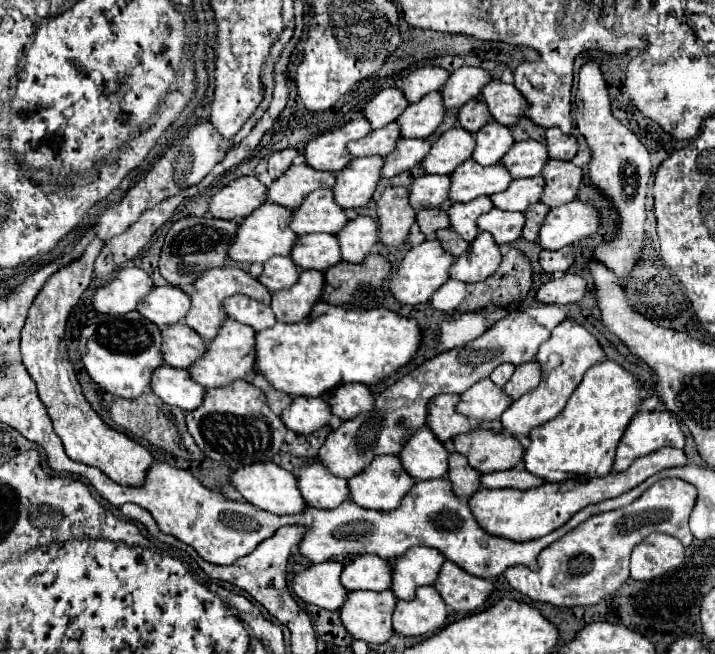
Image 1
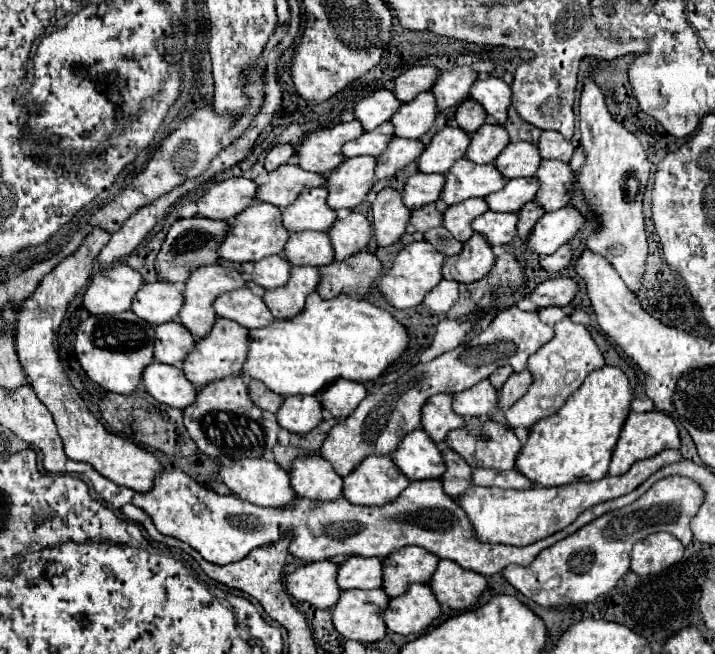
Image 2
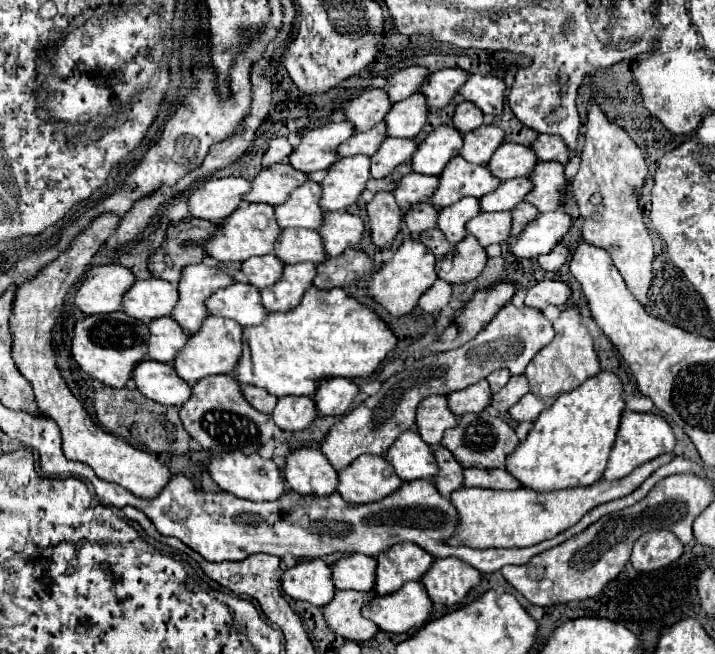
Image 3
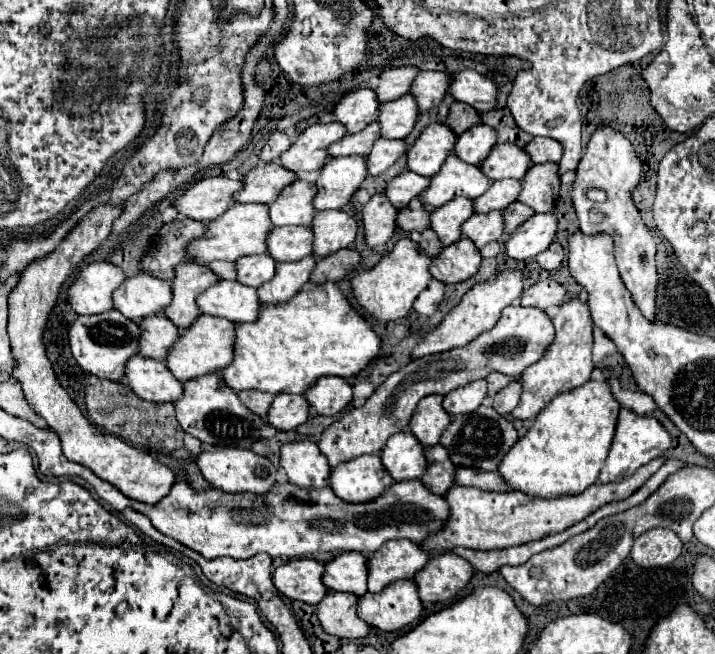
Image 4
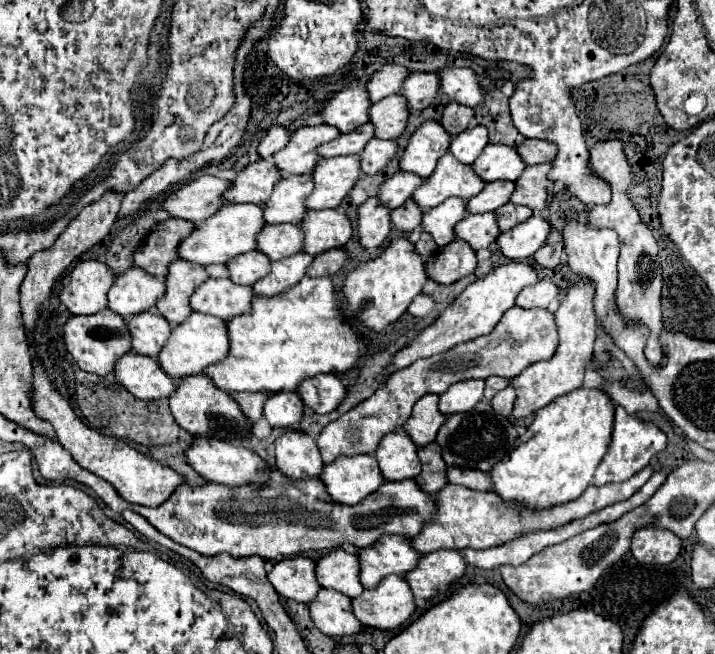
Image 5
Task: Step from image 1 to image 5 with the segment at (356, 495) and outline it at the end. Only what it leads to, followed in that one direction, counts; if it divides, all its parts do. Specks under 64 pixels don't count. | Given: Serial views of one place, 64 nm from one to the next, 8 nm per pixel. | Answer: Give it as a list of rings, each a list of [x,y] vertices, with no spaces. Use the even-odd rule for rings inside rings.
[[[368,454],[336,458],[334,464],[324,466],[320,480],[324,482],[330,500],[342,504],[356,504],[384,484],[376,458]]]

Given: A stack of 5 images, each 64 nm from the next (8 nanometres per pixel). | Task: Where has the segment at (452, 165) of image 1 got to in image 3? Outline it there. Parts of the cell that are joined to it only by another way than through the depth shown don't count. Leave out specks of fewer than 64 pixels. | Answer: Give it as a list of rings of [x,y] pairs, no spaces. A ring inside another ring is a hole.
[[[436,126],[412,154],[412,170],[438,176],[448,160],[460,152],[462,134],[454,126]]]

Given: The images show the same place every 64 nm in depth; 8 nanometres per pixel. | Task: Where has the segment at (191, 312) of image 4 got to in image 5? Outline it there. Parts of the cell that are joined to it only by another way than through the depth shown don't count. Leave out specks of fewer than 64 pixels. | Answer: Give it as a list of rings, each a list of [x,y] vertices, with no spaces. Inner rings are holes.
[[[174,260],[168,266],[166,276],[166,292],[160,296],[160,302],[156,302],[156,310],[168,320],[170,326],[184,322],[190,314],[190,296],[198,284],[202,284],[208,278],[204,268],[200,264]]]

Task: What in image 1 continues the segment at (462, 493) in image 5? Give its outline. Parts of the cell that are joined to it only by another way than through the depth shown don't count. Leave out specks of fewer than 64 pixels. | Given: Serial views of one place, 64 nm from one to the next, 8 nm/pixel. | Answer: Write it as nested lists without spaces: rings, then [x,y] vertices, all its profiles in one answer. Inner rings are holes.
[[[660,448],[654,454],[648,454],[644,458],[636,458],[636,462],[626,470],[626,472],[610,472],[604,478],[590,478],[590,480],[566,480],[560,484],[542,484],[538,488],[532,490],[484,490],[480,488],[478,492],[474,492],[466,502],[470,512],[474,514],[476,522],[480,524],[480,528],[490,534],[490,536],[500,536],[500,538],[508,538],[512,542],[528,542],[534,538],[542,538],[550,532],[554,532],[556,528],[564,526],[578,510],[608,500],[608,498],[616,498],[632,488],[636,488],[638,484],[642,484],[648,476],[666,470],[666,468],[674,468],[674,466],[686,466],[688,460],[684,456],[682,450],[678,448]]]

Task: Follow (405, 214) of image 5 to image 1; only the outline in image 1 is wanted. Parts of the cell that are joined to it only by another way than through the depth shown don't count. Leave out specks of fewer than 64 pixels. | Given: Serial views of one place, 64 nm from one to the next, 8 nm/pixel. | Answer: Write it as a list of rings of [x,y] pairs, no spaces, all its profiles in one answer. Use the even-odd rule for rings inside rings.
[[[428,208],[428,210],[420,210],[416,214],[416,222],[420,226],[420,232],[426,238],[432,238],[436,230],[448,228],[448,214],[444,210],[438,210],[438,208]]]

